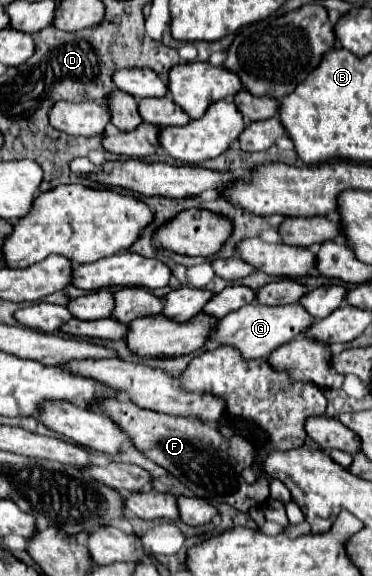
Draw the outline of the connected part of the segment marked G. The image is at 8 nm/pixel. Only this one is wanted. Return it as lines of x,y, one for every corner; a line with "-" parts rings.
247,304
225,318
221,318
215,328
211,330
207,342
215,342
219,346
233,346
241,352
243,360
255,360
255,358
267,358
269,352
273,352
277,346
289,342
297,334
305,332
311,326
311,316
305,312
299,304
287,304
287,306
261,306
261,304

